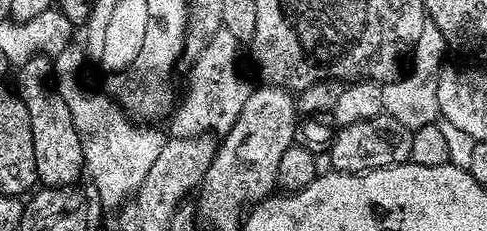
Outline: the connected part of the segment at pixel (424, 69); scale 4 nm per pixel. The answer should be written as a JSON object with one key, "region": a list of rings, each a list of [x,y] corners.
{"region":[[[425,22],[410,56],[412,72],[408,76],[405,74],[403,77],[389,81],[382,86],[383,114],[392,115],[413,132],[421,129],[424,125],[435,123],[441,118],[440,106],[438,105],[438,77],[446,63],[444,51],[446,52],[446,44],[442,33],[432,22]]]}

